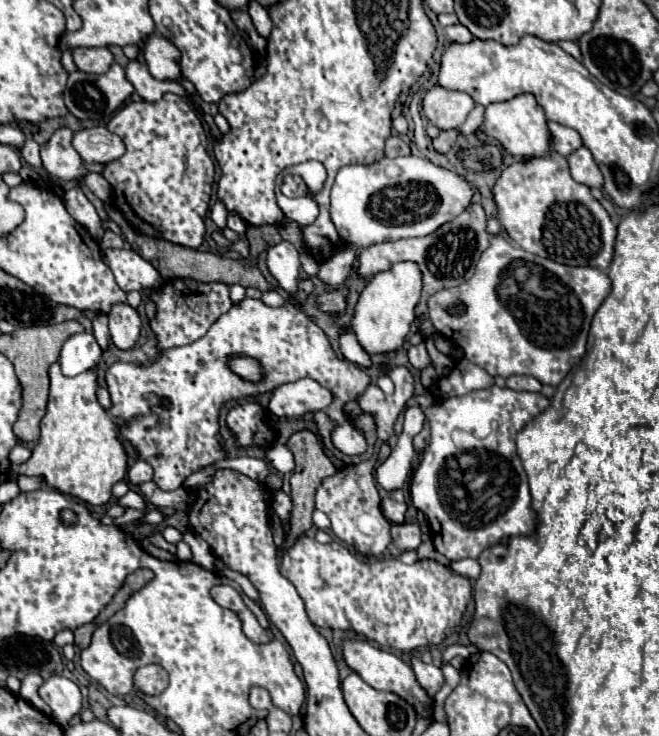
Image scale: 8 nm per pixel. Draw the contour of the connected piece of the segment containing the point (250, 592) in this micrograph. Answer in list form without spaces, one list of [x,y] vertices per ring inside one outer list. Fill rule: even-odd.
[[[227,568],[227,578],[233,578],[233,580],[237,580],[239,584],[241,584],[241,588],[247,592],[247,596],[251,598],[251,600],[257,600],[259,598],[259,594],[255,592],[255,588],[253,588],[253,584],[245,578],[245,576],[241,576],[241,574],[237,574],[237,572],[233,572],[233,570],[229,570]]]

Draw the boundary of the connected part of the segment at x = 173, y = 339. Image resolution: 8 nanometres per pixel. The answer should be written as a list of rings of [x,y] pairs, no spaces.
[[[177,279],[159,288],[151,294],[151,300],[157,304],[157,316],[151,320],[151,328],[157,334],[159,348],[173,348],[191,344],[201,338],[209,326],[231,308],[229,286],[223,283],[202,283],[189,279]]]

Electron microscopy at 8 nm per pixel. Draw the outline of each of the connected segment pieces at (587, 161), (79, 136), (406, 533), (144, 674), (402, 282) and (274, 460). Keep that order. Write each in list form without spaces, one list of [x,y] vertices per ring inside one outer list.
[[[583,146],[577,152],[573,152],[569,158],[569,168],[571,168],[571,176],[575,182],[585,184],[589,188],[603,188],[603,176],[591,156],[591,152]]]
[[[105,126],[79,130],[73,138],[73,146],[87,164],[97,162],[105,166],[125,154],[123,140],[109,132]]]
[[[393,524],[391,536],[399,550],[415,550],[421,544],[419,524]]]
[[[157,664],[143,666],[135,674],[135,684],[145,694],[159,694],[167,688],[167,672]]]
[[[399,262],[395,268],[371,278],[359,296],[351,318],[351,326],[361,348],[369,354],[389,354],[403,348],[403,342],[415,320],[415,304],[419,302],[419,296],[421,276],[419,268],[415,268],[411,262]]]
[[[271,444],[271,446],[265,450],[265,460],[267,460],[277,472],[293,472],[293,468],[295,468],[295,460],[293,460],[289,448],[283,446],[283,444]]]

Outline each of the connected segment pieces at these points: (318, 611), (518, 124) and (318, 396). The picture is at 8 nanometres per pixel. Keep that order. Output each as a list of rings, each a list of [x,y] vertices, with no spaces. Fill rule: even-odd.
[[[299,536],[283,550],[281,574],[295,586],[315,626],[357,632],[379,646],[403,652],[443,642],[447,634],[455,632],[471,600],[469,580],[435,560],[417,560],[415,564],[403,564],[399,558],[361,562],[347,546],[319,544],[311,536]]]
[[[521,94],[507,102],[489,104],[485,110],[483,126],[485,126],[485,132],[493,136],[503,146],[503,150],[513,156],[543,158],[553,150],[553,136],[549,134],[545,112],[531,94]]]
[[[311,378],[283,384],[271,394],[269,410],[277,418],[297,418],[309,412],[325,410],[333,402],[333,394]]]

